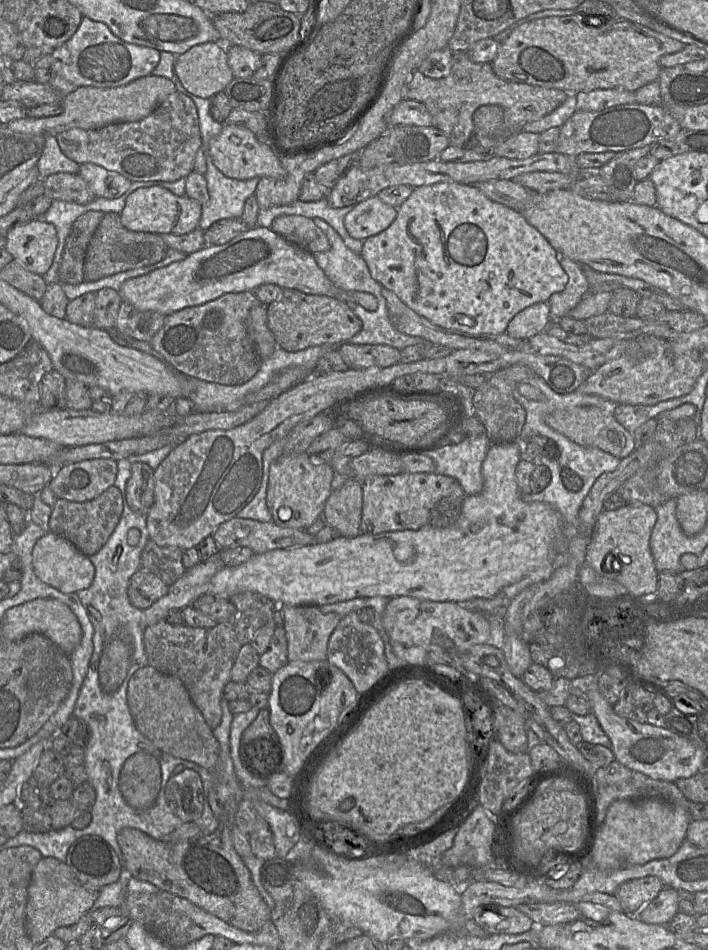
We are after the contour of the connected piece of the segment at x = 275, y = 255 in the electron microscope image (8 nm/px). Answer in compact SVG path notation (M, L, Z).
M256 225L222 245L206 245L185 259L125 281L118 293L122 302L140 311L155 311L168 316L173 312L199 306L226 293L254 291L262 284L275 284L306 294L335 298L337 286L317 265L313 254L277 234Z

